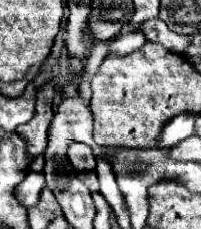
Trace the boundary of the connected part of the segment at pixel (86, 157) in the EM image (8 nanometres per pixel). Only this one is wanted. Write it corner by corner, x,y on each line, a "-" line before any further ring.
79,142
69,144
67,160
69,160
69,164
71,164
77,172
95,172
95,166
97,166
97,160
95,160
95,156
93,156
91,146
79,144

